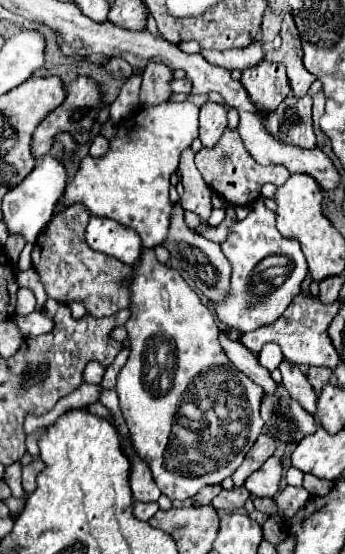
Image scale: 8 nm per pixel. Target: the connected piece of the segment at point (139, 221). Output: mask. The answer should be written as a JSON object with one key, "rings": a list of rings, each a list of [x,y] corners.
{"rings":[[[190,101],[184,103],[160,103],[156,107],[142,107],[136,115],[130,119],[124,119],[118,123],[118,133],[110,141],[110,151],[104,157],[86,157],[80,161],[80,169],[74,177],[74,181],[66,187],[64,203],[82,203],[88,207],[92,215],[110,217],[126,227],[132,227],[144,247],[156,247],[162,243],[170,229],[170,215],[174,211],[174,205],[170,201],[170,177],[177,171],[180,155],[198,135],[198,107]]]}

